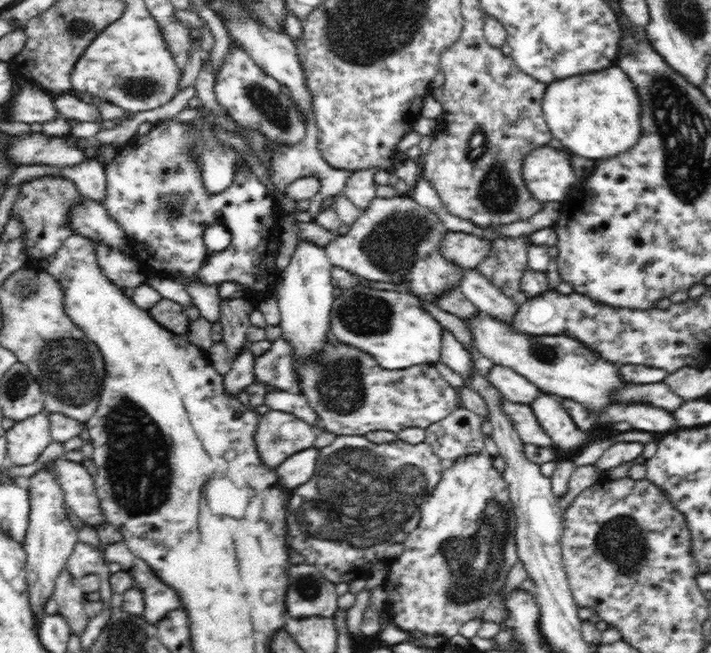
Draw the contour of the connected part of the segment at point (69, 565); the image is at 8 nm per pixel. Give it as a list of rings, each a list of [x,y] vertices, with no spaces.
[[[78,542],[66,562],[65,568],[74,578],[96,574],[100,578],[100,601],[109,608],[113,591],[109,583],[110,569],[104,552],[86,543]]]

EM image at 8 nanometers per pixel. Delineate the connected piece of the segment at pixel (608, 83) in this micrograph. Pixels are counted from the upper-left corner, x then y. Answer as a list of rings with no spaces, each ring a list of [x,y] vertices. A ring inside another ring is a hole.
[[[616,65],[605,67],[604,70],[599,70],[594,74],[578,74],[572,78],[561,78],[548,83],[542,106],[544,119],[553,137],[560,140],[565,149],[584,158],[600,161],[616,157],[632,149],[643,132],[643,128],[640,127],[639,94],[631,78]]]

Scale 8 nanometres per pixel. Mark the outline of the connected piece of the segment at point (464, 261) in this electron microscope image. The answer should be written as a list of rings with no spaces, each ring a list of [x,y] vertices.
[[[448,231],[442,242],[444,259],[452,260],[464,270],[476,269],[490,249],[491,240],[462,231]]]

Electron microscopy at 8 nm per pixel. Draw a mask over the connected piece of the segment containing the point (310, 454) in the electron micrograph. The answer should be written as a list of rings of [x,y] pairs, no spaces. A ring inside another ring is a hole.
[[[312,446],[296,454],[290,454],[290,457],[287,457],[281,466],[277,467],[276,475],[289,491],[288,497],[292,497],[294,490],[313,478],[318,455],[319,450]]]

